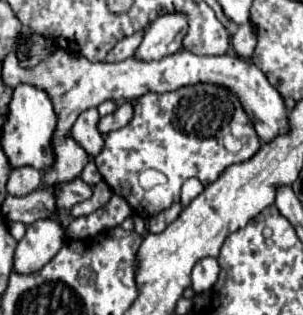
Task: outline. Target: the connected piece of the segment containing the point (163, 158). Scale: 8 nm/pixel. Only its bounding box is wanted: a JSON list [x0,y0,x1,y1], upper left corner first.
[95,83,259,219]

